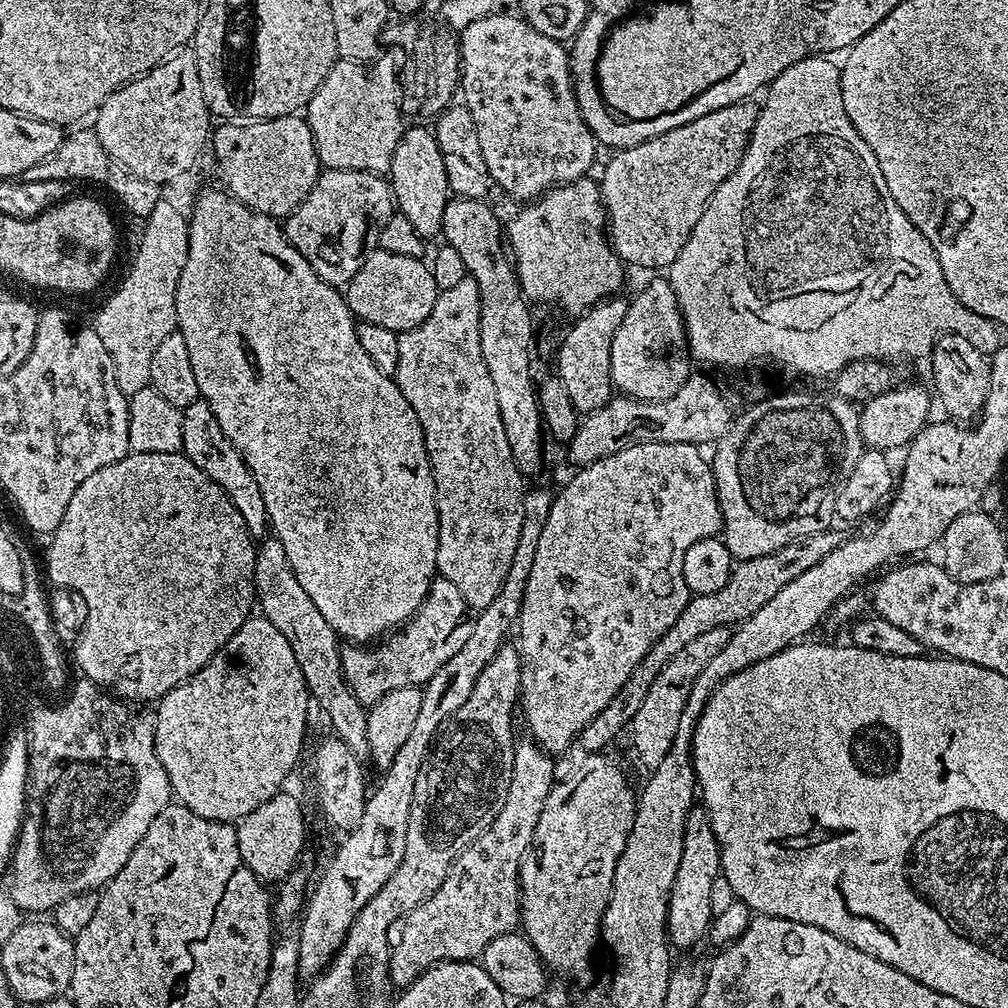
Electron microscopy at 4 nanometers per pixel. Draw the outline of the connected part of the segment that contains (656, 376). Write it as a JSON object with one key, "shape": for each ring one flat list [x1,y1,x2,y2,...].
{"shape":[[667,279,650,281,636,297,628,300,626,318,622,318,622,326,618,326,618,334,614,334,614,346,610,346,610,370,615,391,634,400,665,400,678,394,690,375,689,369,684,369,683,362,675,356,676,348,683,349,685,344,684,317,680,315,676,291]]}

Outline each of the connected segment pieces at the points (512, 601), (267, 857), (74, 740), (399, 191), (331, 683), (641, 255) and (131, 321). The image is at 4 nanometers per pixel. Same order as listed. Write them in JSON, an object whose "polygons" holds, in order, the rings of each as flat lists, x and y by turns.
{"polygons":[[[529,487,524,493,524,517,522,518,522,534,518,534,518,550,514,550,514,559,510,561,510,570,506,570,506,578,502,582,502,590,498,590,498,594,494,594,494,599,490,601,490,606,479,609,475,613,472,621,472,629,470,630,470,638,466,638,466,643,458,649,458,654,454,654,454,658,450,658,450,662,446,662,446,666,442,666,442,670,438,670,438,674,434,674,434,678,430,678,428,683,422,688,422,706,418,709,418,715,414,722,414,727,410,730,410,735,407,736,406,742,402,742,402,747,398,749,398,754,394,754,394,762,390,762,388,768,383,769,380,780,380,785,377,788,371,789,368,801,366,802,366,810,362,810,362,822,358,822,358,826,353,828,351,832,343,837,344,841,341,844,335,845,336,853,334,854,333,862,322,868,323,874,320,881,315,881,314,887,311,889,310,895,307,897,306,903,302,909,302,919,299,921,298,927,300,930,300,945,298,946,298,970,299,979,304,982,311,982,327,968,328,964,335,958,337,950,342,946,342,942,346,938,346,934,350,930,350,926,354,926,354,918,358,918,358,914,362,910,362,906,366,906,366,902,370,902,370,898,374,898,374,894,378,894,378,890,382,890,382,886,386,886,386,882,390,878,390,874,394,874,394,870,398,870,398,862,402,862,402,854,406,852,406,826,410,826,410,806,414,806,414,782,418,782,418,770,422,770,422,762,426,762,428,751,432,749,432,741,436,738,436,731,446,722,446,718,450,718,450,714,454,714,454,710,458,710,458,706,463,706,466,703,466,698,470,698,470,690,474,690,474,682,478,678,478,674,482,672,486,662,490,662,490,658,498,652,502,647,505,647,508,636,508,631,513,631,514,625,519,621,520,611,522,610,522,602,524,601,524,591,526,590,526,582,530,578,530,569,534,566,534,550,538,546,538,537,542,535,542,526,546,526,546,518,550,514,550,506,552,505,553,489,548,488,532,488]],[[282,790,274,794,274,798,266,798,258,810,250,810,250,814,235,825,242,862,246,862,253,874,265,882,279,882,290,875,304,852,304,835,308,832,304,825,304,808,299,798,288,791]],[[80,678,76,685,71,685,67,693,68,703,63,711,40,712,35,716,32,724,32,802,27,806,24,814,24,822,20,825,20,837,15,843,15,852,12,854,10,865,10,877,12,876,12,888,10,895,12,901,24,914,48,914,66,898,70,898,79,892,96,892,103,889,108,881,126,866,126,858,134,854,134,846,142,842,142,834,150,830,150,822,162,814,164,807,173,799,170,778,166,778,166,770,162,770,162,762,156,753,156,717,144,712,135,712,135,707,129,706,125,701,109,694,105,689,99,688,87,678]],[[405,127,401,131,398,146,392,150,392,161,386,176,392,185,395,211,409,219,420,236,439,237,450,193,446,182,446,162,442,162,442,150,436,141,435,131,431,127]],[[268,534,259,541,254,562,254,582,256,583,255,599,259,611,286,637,290,642,290,650,294,650,294,658,298,658,298,670,302,670,302,678,306,682,311,699,320,703,322,711,328,715,332,723,331,731,339,737,346,746,362,762,370,757,370,744,366,738,368,725,368,708,361,704,360,699,353,694,350,686,344,680,342,670,341,637,322,618,318,606,306,590,294,578,294,570,290,570,290,562,286,558,286,550,282,550,282,542]],[[751,99,731,104,722,110,702,114,686,126,666,130,658,138,650,138,638,146,619,149,608,160,604,173,598,176,600,197,604,200,606,231,611,239,613,250,620,255,625,265,636,268,667,269,673,264,687,242,694,226,702,218,704,209,709,207,717,188,725,183,728,175,735,173,740,160,748,148,748,140,756,125,757,105]],[[160,199,143,224,140,242,126,274,92,321,95,333,114,361,119,389,127,397,150,386,153,354,162,339,177,329,177,282,189,253,187,215,171,203]]]}

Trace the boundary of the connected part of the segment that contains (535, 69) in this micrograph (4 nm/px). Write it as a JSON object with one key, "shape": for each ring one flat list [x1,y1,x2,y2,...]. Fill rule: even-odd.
{"shape":[[507,11,497,12,496,15,478,18,464,29,458,32,460,46,460,79,459,91,463,94,462,102,474,114,474,126,478,126,478,142,482,146,482,156,486,161,487,172,491,174,493,183,510,195,520,199,520,202,530,202,544,192,559,184,568,184,570,181,583,179,596,156,598,142,589,127,582,118,582,110,578,110,576,91,572,85,572,66,570,63,570,52,561,41,554,38,546,38,546,34,540,34,534,30,519,15,507,16]]}

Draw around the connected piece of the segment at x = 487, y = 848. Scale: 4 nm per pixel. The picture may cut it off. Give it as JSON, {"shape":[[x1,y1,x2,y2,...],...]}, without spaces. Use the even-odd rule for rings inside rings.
{"shape":[[524,738,517,743,514,750,514,766,510,774,510,790,506,794,506,802,502,802,502,810,498,810,498,818,490,822,490,826,470,846,466,846,458,854,458,858,450,866,442,886,426,898,414,910,402,914,388,931,388,947,402,952,402,964,408,968,408,978,413,984,427,968,439,964,441,960,475,961,482,950,494,942,502,934,513,931,520,923,520,863,528,849,532,847,532,836,536,833,538,818,542,814,542,806,550,794,553,783,554,760,539,744]]}

